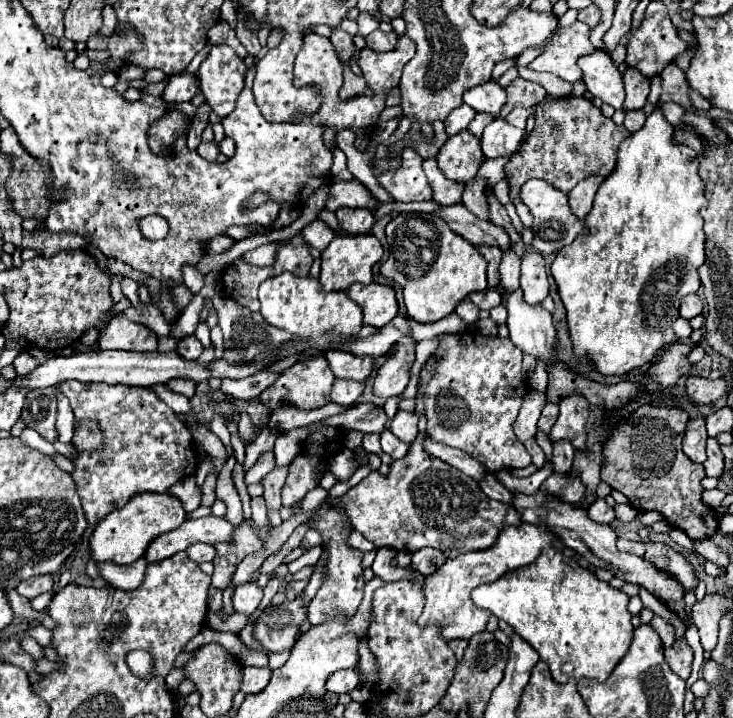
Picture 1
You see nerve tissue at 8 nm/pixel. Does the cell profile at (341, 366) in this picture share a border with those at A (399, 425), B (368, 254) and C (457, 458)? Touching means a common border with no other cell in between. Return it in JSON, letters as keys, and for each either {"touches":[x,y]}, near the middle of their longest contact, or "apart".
{"A":"apart","B":"apart","C":"apart"}

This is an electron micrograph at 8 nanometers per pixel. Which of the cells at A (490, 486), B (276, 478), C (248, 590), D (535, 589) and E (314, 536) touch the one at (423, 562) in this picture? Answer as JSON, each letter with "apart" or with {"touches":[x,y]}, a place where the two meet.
{"A":"apart","B":"apart","C":"apart","D":"apart","E":"apart"}

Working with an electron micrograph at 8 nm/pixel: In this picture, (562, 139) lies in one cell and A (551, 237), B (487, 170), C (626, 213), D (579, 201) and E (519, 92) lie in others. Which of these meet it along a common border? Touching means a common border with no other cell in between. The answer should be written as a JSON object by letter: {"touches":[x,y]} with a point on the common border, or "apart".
{"A":{"touches":[545,181]},"B":{"touches":[503,168]},"C":{"touches":[616,155]},"D":{"touches":[585,177]},"E":{"touches":[539,101]}}

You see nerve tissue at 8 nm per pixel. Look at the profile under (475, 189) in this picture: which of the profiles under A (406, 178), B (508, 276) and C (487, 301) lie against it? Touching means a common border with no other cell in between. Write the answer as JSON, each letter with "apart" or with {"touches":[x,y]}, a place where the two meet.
{"A":"apart","B":"apart","C":"apart"}

